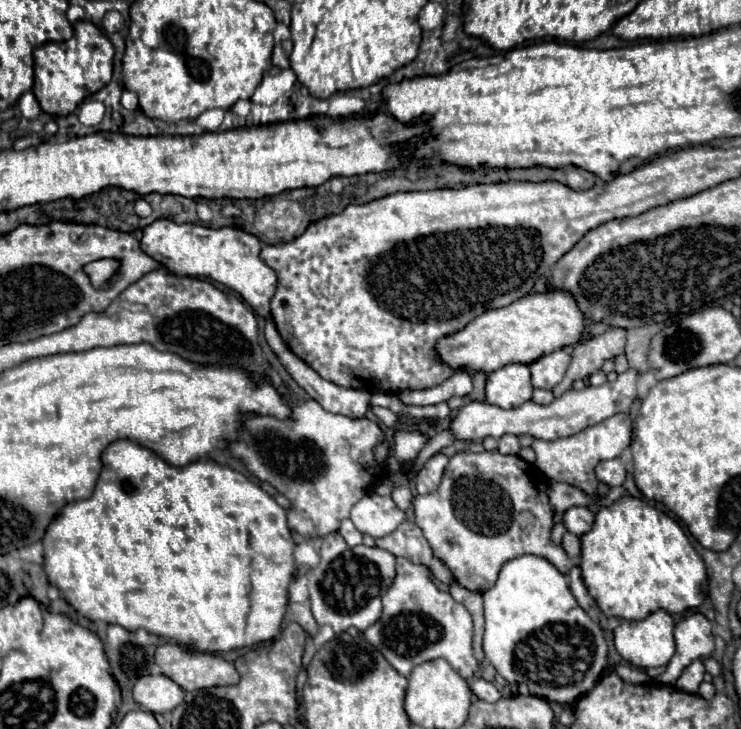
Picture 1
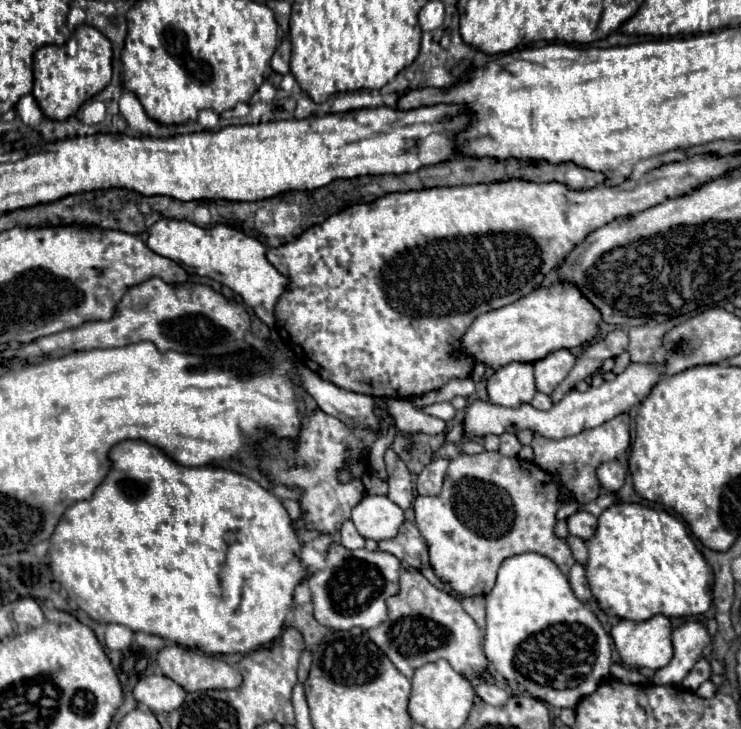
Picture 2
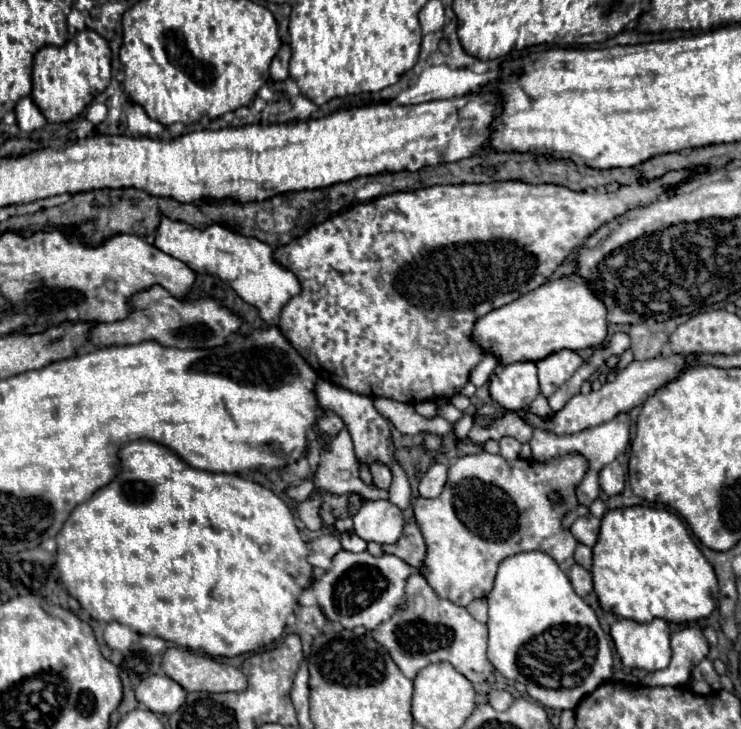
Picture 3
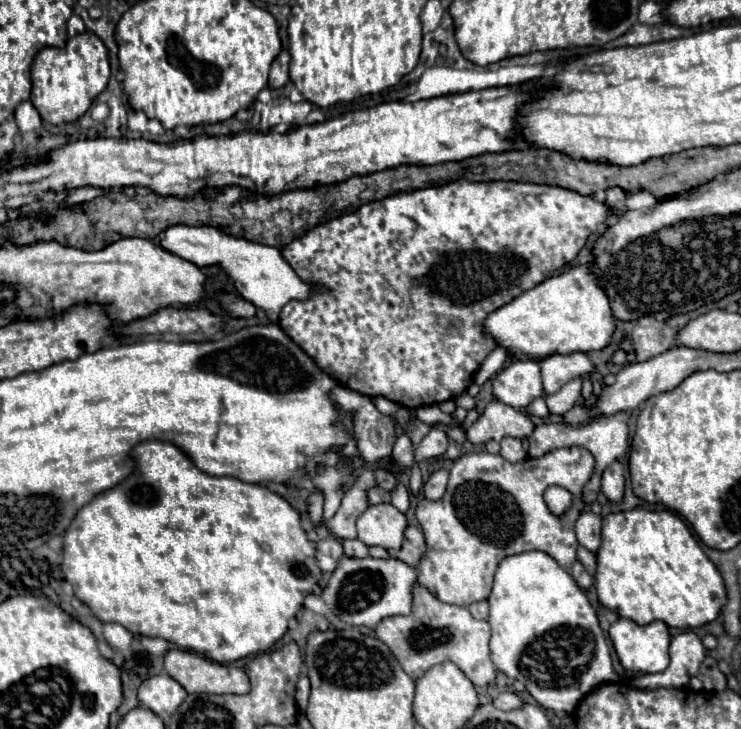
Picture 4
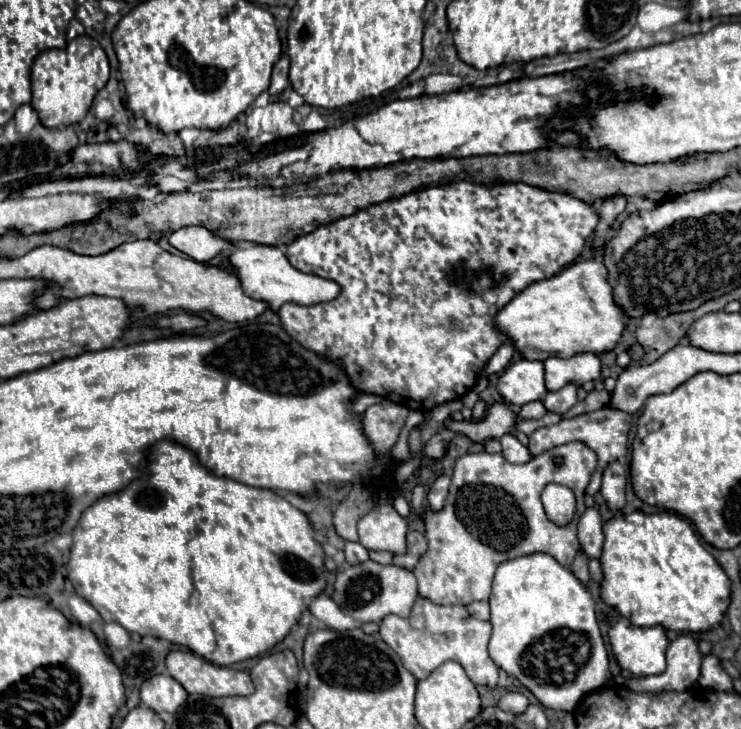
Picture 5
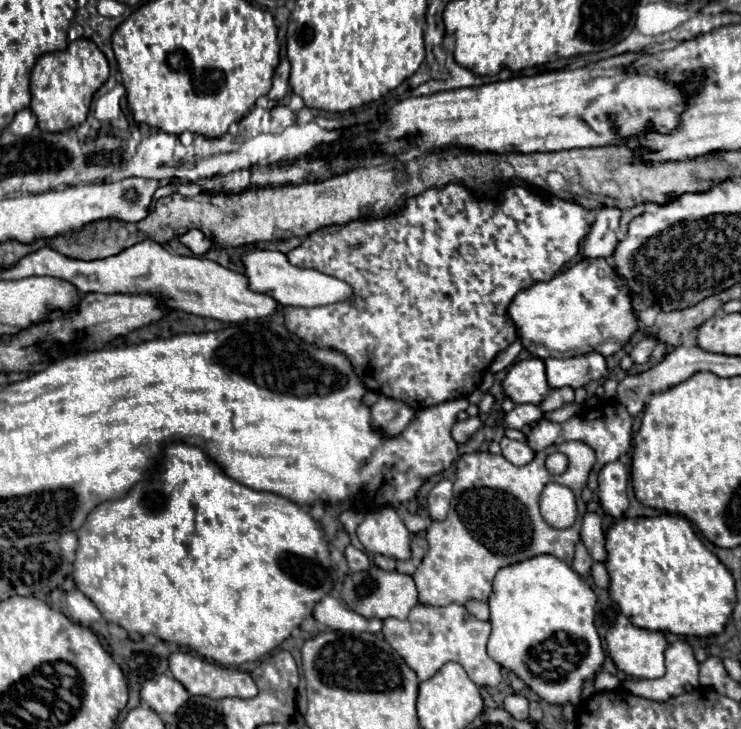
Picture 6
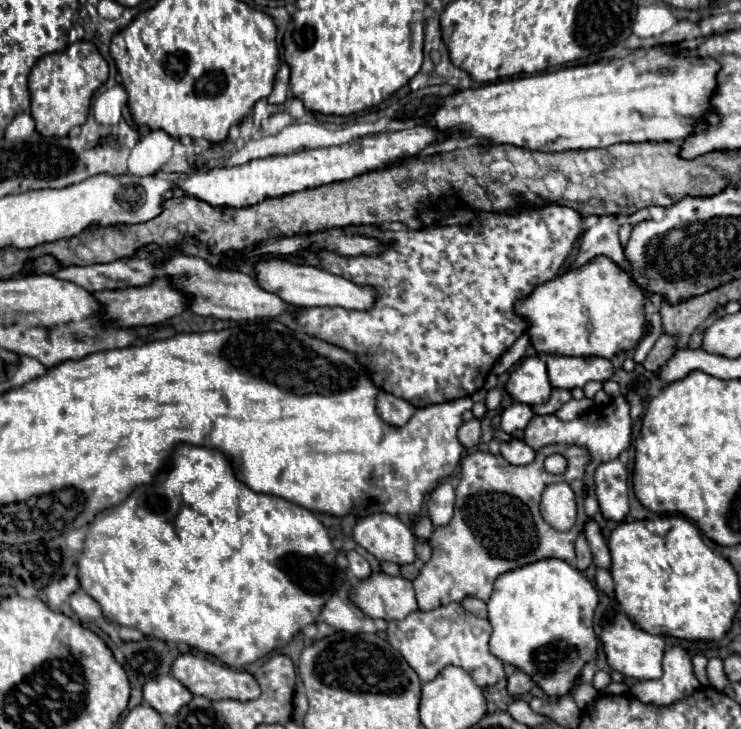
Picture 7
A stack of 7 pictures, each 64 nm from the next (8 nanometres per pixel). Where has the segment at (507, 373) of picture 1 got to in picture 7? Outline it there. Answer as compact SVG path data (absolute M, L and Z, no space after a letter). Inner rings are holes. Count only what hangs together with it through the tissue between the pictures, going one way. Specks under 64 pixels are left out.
M542 356L524 358L510 374L506 390L516 402L522 402L528 406L542 404L544 400L548 400L548 396L552 394L552 386L546 374L544 358Z

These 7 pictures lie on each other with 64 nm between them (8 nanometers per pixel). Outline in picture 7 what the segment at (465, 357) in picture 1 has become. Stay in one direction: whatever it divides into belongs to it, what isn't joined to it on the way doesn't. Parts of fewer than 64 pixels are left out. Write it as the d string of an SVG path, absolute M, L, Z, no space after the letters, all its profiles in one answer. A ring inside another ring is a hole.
M596 256L588 264L564 272L554 280L540 284L534 292L516 304L516 312L530 322L528 334L538 352L558 354L558 356L600 356L612 358L618 352L634 350L640 338L646 332L646 316L644 316L646 296L632 284L632 276L622 270L616 262L606 256Z

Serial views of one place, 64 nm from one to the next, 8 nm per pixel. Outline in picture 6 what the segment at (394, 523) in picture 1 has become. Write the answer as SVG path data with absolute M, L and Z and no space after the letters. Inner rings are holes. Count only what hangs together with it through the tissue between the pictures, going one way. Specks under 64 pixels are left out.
M380 508L368 512L356 530L362 546L372 554L382 554L394 560L410 558L412 534L400 520L394 508Z

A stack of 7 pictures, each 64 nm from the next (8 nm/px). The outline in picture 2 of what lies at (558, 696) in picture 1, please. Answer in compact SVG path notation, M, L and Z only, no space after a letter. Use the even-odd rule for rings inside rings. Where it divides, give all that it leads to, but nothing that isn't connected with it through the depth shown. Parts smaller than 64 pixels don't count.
M536 552L510 556L498 570L496 586L486 594L486 638L484 654L490 664L510 682L518 682L526 692L556 708L576 708L576 704L592 694L598 684L610 676L612 650L610 636L594 616L572 592L568 578L548 560Z

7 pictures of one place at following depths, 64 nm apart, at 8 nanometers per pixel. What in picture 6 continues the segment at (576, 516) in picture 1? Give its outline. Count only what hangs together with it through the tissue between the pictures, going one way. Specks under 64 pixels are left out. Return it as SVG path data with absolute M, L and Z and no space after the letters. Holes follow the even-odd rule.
M596 514L584 516L580 538L586 544L594 562L606 562L606 548L604 548L606 540L604 540L604 532L600 528L600 518Z

